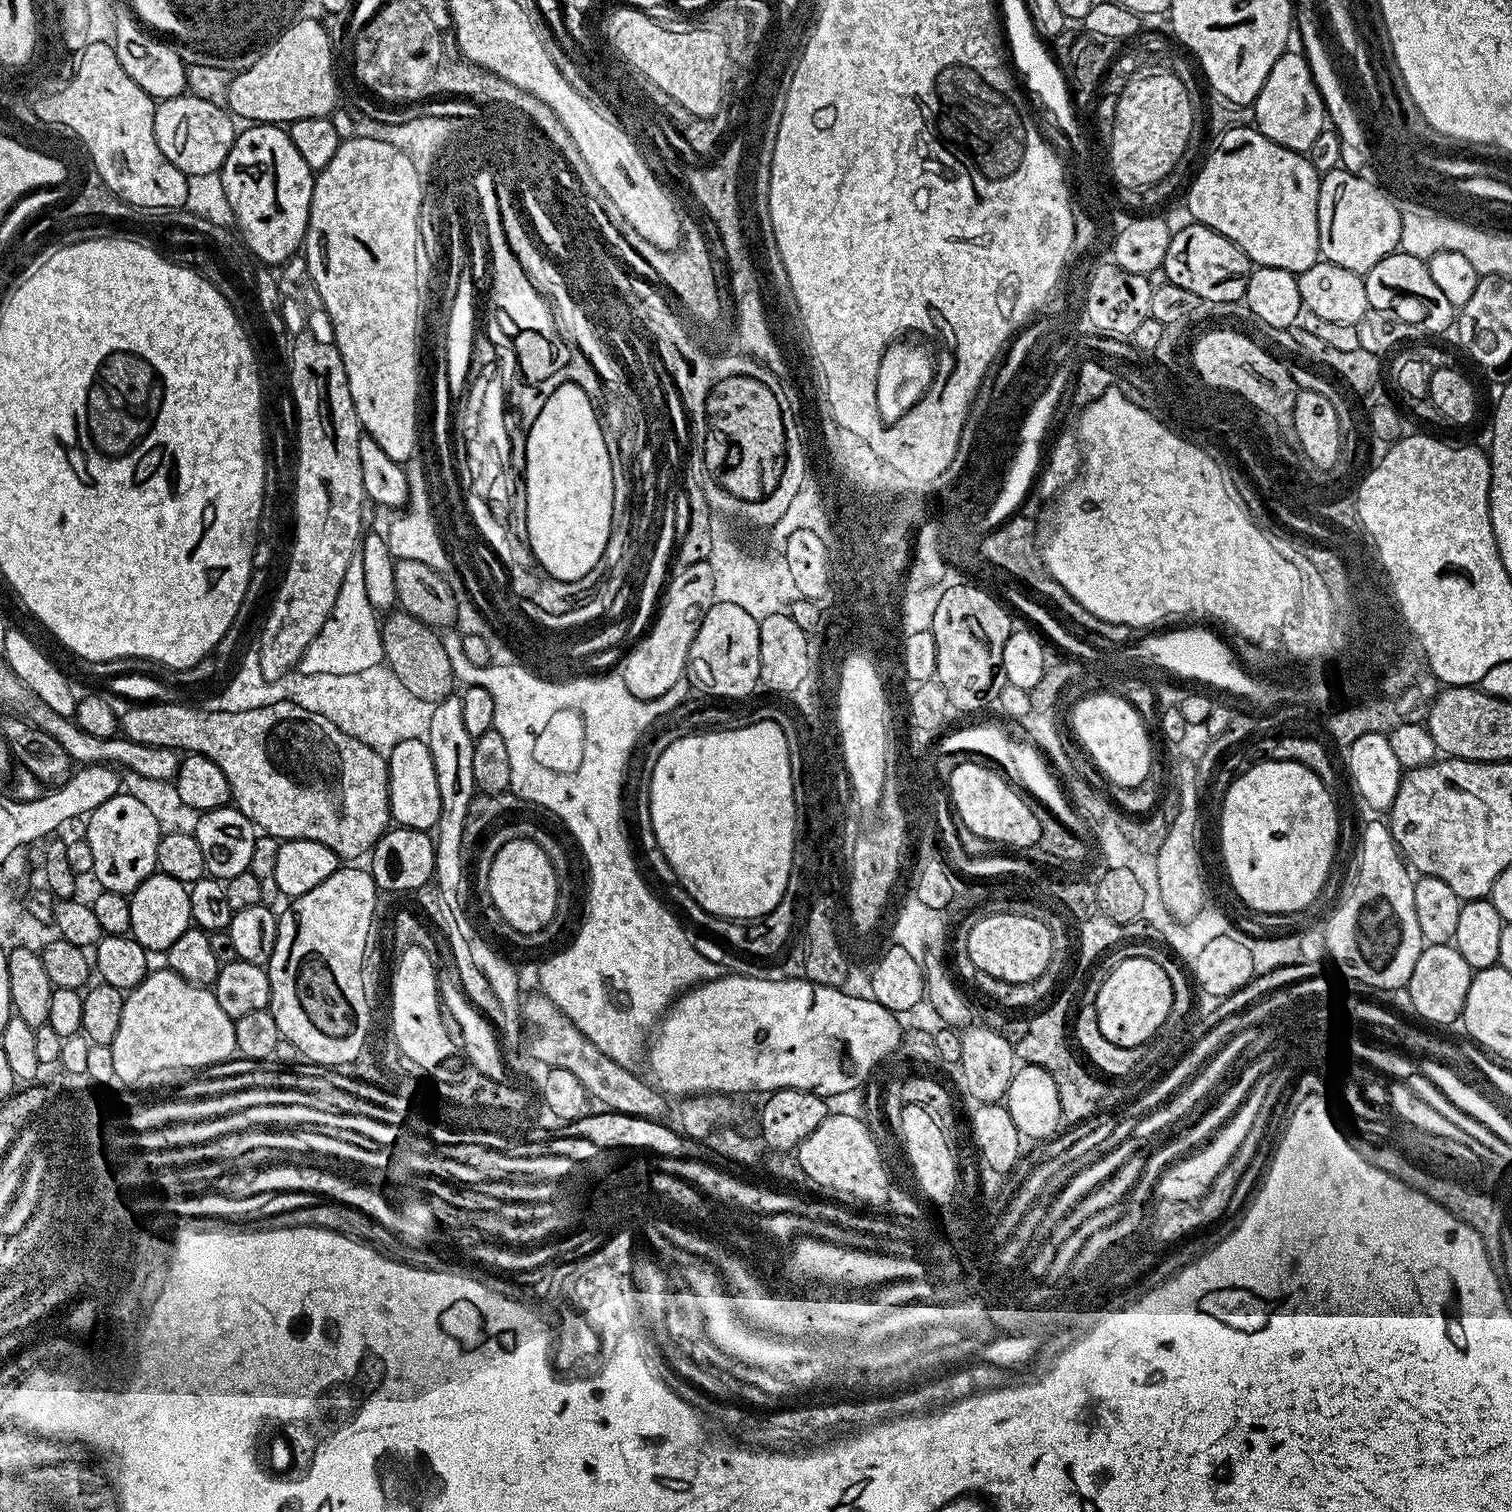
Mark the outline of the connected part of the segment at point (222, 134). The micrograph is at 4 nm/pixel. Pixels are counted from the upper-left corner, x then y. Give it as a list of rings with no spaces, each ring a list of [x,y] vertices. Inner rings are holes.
[[[185,94],[157,103],[156,113],[154,114],[154,138],[158,142],[158,150],[162,150],[164,157],[175,168],[182,170],[185,176],[209,175],[212,172],[219,173],[220,169],[224,167],[226,158],[232,149],[232,144],[236,141],[238,128],[235,128],[232,123],[234,123],[233,117],[223,107]]]

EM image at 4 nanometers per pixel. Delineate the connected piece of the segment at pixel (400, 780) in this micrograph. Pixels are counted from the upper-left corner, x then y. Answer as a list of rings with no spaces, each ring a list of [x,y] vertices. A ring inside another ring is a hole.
[[[407,740],[398,742],[386,756],[388,762],[388,805],[392,811],[392,820],[402,828],[417,828],[423,832],[435,829],[442,798],[438,798],[438,778],[434,774],[434,758],[430,758],[430,750],[424,740]]]

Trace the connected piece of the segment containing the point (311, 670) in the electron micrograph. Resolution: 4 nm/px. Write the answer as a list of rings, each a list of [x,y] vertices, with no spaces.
[[[353,555],[350,566],[346,566],[346,578],[338,590],[334,610],[322,630],[310,642],[302,654],[298,670],[302,674],[358,674],[358,670],[370,670],[384,659],[384,647],[380,637],[377,611],[366,598],[366,580],[362,578],[362,558]]]

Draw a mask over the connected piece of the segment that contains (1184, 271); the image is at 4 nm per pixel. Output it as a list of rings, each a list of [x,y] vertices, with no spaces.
[[[1188,222],[1185,228],[1177,227],[1173,231],[1162,275],[1167,283],[1182,286],[1182,290],[1191,290],[1208,305],[1216,306],[1244,300],[1253,267],[1252,260],[1239,246],[1230,242],[1230,238],[1210,230],[1205,224]]]

